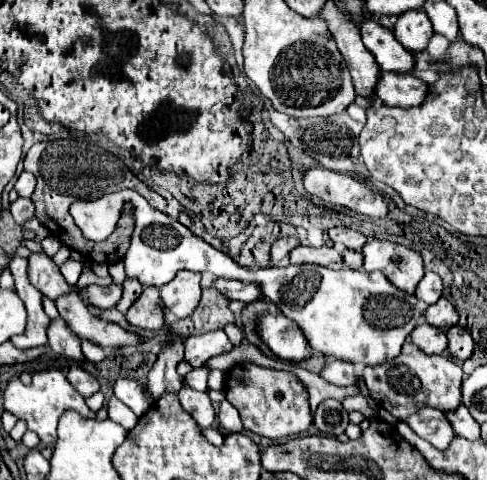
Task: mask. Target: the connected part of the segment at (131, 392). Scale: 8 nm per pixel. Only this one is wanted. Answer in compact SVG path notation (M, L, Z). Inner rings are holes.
M119 378L115 382L115 396L121 402L125 402L137 416L141 416L151 406L147 396L145 396L145 392L143 392L143 386L137 380L123 382L123 378Z

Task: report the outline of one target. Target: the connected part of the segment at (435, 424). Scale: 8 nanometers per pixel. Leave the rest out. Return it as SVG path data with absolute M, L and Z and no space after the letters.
M421 408L417 414L405 420L415 434L429 440L437 448L447 448L453 438L451 424L447 424L447 416L435 408Z

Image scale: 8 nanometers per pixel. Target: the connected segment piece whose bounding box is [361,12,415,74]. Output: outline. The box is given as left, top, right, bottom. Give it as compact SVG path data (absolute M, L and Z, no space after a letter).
M369 12L367 20L361 24L361 36L365 48L375 56L383 72L415 74L415 56L397 42L391 30L377 24Z

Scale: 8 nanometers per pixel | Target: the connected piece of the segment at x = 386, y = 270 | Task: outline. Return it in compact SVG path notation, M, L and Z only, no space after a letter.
M371 240L363 246L363 270L379 270L407 294L415 294L419 280L423 278L423 260L421 256L401 244Z

